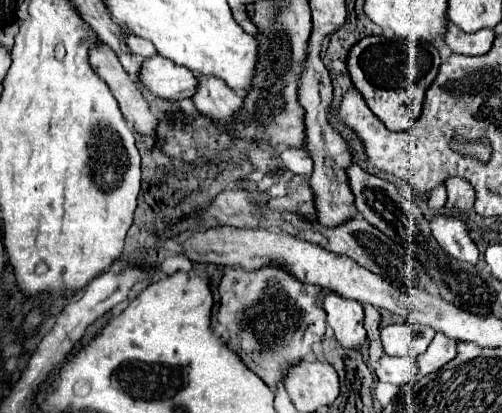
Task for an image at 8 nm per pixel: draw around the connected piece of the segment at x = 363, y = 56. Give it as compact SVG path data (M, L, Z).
M382 36L360 40L348 56L348 70L356 90L386 128L394 132L408 130L418 120L424 94L438 74L438 64L440 58L432 44L410 44L404 40L386 40Z

